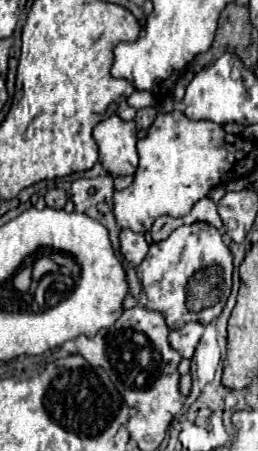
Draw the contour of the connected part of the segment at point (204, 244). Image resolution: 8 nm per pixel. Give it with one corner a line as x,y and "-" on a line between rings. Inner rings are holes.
204,221
182,225
168,239
152,243
148,255
138,265
138,269
142,273
142,293
148,297
146,309
162,313
170,329
178,329
188,321
198,321
202,325
208,325
222,313
232,287
232,253
222,241
220,231

